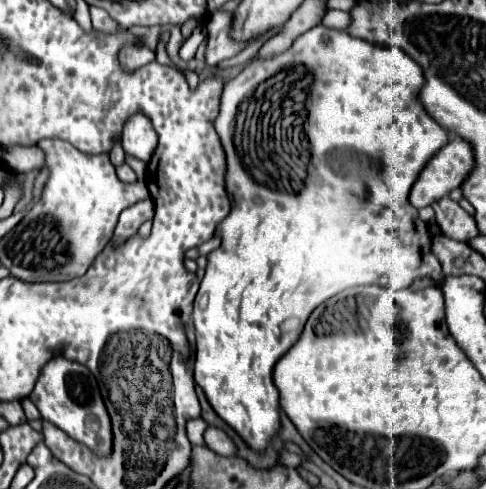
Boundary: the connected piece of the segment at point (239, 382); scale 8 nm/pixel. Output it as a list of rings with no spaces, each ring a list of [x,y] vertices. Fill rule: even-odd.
[[[316,25],[310,31],[306,31],[304,35],[296,37],[296,43],[292,43],[284,53],[280,53],[276,57],[268,57],[268,61],[260,61],[260,65],[246,65],[244,71],[224,87],[222,99],[220,99],[220,113],[214,119],[214,129],[216,129],[216,133],[220,137],[220,143],[224,145],[224,153],[226,153],[226,189],[228,189],[232,209],[230,209],[228,217],[216,227],[214,237],[220,237],[222,243],[220,243],[218,249],[208,253],[206,273],[202,277],[200,291],[198,291],[196,301],[194,301],[194,329],[196,329],[194,377],[196,377],[196,383],[204,389],[204,393],[208,397],[210,405],[214,407],[214,411],[230,427],[234,427],[236,433],[256,451],[264,451],[270,445],[272,437],[278,433],[278,427],[280,427],[278,389],[276,389],[276,385],[272,381],[272,369],[274,369],[276,361],[298,341],[298,337],[300,337],[300,333],[304,329],[304,323],[308,321],[310,313],[322,301],[328,301],[336,293],[340,293],[344,289],[350,289],[350,287],[358,287],[358,285],[382,285],[382,287],[390,287],[390,289],[406,289],[418,279],[432,279],[436,285],[440,285],[442,279],[444,279],[444,273],[442,273],[442,267],[440,267],[440,261],[436,259],[436,255],[430,253],[430,249],[428,249],[428,253],[422,253],[420,235],[416,231],[418,211],[408,203],[408,193],[410,193],[416,177],[420,175],[420,171],[424,169],[428,159],[444,143],[448,143],[448,133],[426,113],[426,109],[416,99],[422,85],[424,85],[424,77],[422,77],[420,65],[416,65],[416,61],[412,61],[404,51],[394,49],[394,47],[376,47],[376,45],[370,45],[368,41],[364,41],[364,39],[350,37],[344,31],[328,29],[324,25]],[[260,75],[272,75],[272,77],[268,77],[268,81],[260,81],[262,79]],[[298,125],[302,125],[302,129],[308,129],[308,137],[306,137],[306,131],[304,131],[304,135],[300,135],[296,131],[292,135],[292,129],[296,129]],[[300,139],[304,143],[312,141],[312,173],[308,171],[310,143],[308,143],[308,149],[306,149],[306,145],[300,145]],[[244,167],[254,175],[256,181],[266,183],[266,185],[256,185],[256,181],[252,181],[252,177],[248,177],[248,173],[244,173]]]

